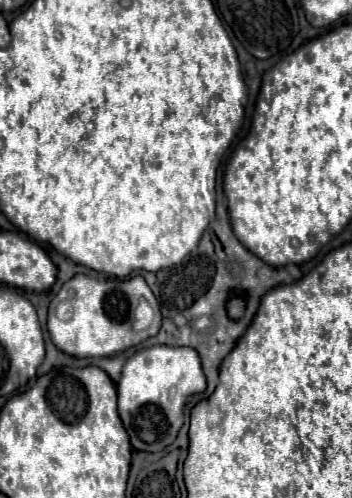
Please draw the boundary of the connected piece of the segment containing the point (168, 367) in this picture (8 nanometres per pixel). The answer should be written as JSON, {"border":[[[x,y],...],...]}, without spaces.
{"border":[[[156,345],[134,353],[118,381],[120,417],[136,451],[164,451],[184,425],[186,399],[206,391],[206,375],[192,347]]]}

